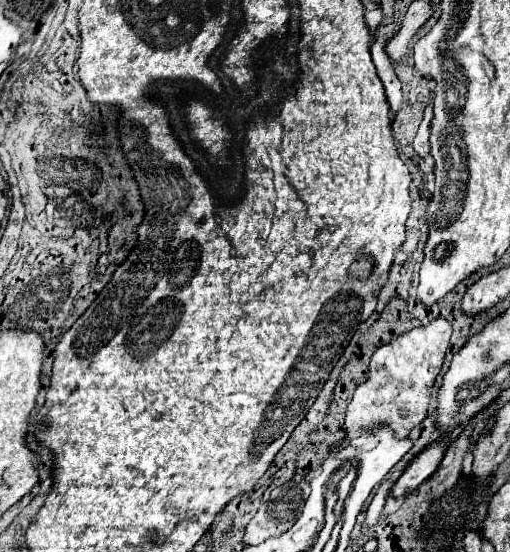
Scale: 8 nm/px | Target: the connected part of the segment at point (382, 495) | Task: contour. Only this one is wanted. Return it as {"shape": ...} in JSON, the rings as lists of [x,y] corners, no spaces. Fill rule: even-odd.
{"shape":[[[387,478],[387,480],[383,480],[383,484],[379,486],[379,489],[373,497],[365,516],[365,523],[368,526],[375,525],[378,522],[391,484],[393,484],[393,478]]]}

